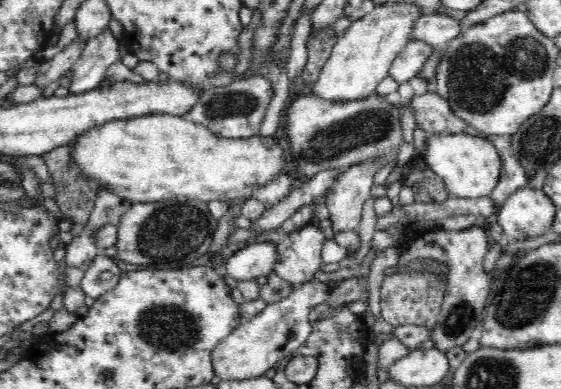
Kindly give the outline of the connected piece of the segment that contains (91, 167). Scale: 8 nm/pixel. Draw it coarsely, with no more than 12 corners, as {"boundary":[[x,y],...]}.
{"boundary":[[186,116],[112,120],[71,159],[132,204],[254,197],[291,173],[273,137]]}

